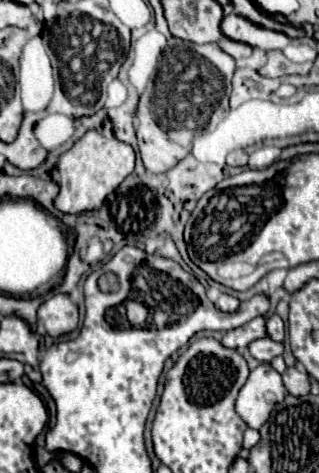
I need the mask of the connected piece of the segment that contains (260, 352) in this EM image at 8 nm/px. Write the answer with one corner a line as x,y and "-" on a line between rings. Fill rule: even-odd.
264,337
264,339
252,341
252,343
248,345
248,349
250,349
250,355
252,355
254,359
258,359
258,361
262,361
262,363
270,363
276,355
282,355
282,349
284,349
284,347
282,347
282,343
276,343
276,341

